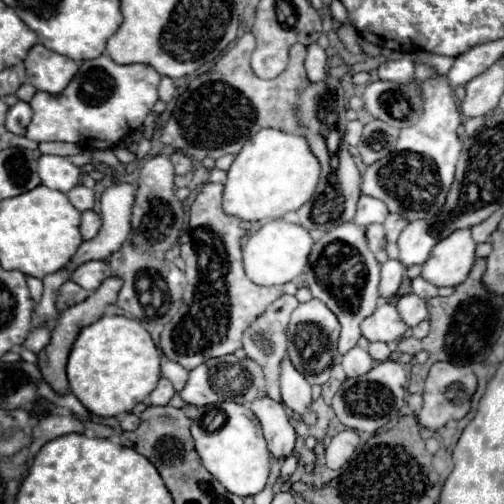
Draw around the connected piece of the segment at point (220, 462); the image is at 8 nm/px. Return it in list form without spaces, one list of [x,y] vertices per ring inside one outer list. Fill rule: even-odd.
[[[222,402],[220,406],[208,410],[200,420],[194,420],[190,430],[204,468],[228,492],[236,496],[254,496],[266,486],[270,474],[268,448],[262,436],[262,426],[250,408],[240,406],[236,402]],[[212,416],[226,416],[226,420],[220,428],[212,430]]]

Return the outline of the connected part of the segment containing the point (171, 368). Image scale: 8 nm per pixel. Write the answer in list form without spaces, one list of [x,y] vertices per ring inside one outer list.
[[[166,362],[164,366],[162,366],[162,376],[166,376],[172,384],[174,384],[174,388],[180,392],[184,386],[186,386],[186,382],[188,382],[188,370],[184,370],[180,364],[176,364],[176,362]]]

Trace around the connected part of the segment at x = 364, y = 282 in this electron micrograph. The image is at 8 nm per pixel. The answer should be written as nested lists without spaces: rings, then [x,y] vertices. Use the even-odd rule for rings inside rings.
[[[344,222],[334,230],[326,232],[318,242],[314,242],[308,266],[306,266],[306,284],[314,298],[322,300],[340,320],[342,332],[338,340],[338,352],[344,354],[356,346],[360,340],[360,324],[364,318],[372,316],[378,302],[378,282],[380,282],[380,262],[368,248],[366,226],[356,222]]]

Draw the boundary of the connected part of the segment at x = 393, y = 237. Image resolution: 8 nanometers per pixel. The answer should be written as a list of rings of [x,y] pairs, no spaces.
[[[390,214],[390,216],[386,218],[386,222],[384,222],[388,242],[396,242],[396,240],[398,240],[398,236],[400,236],[400,232],[404,230],[404,226],[406,226],[406,224],[408,224],[408,222],[406,222],[400,214]]]

